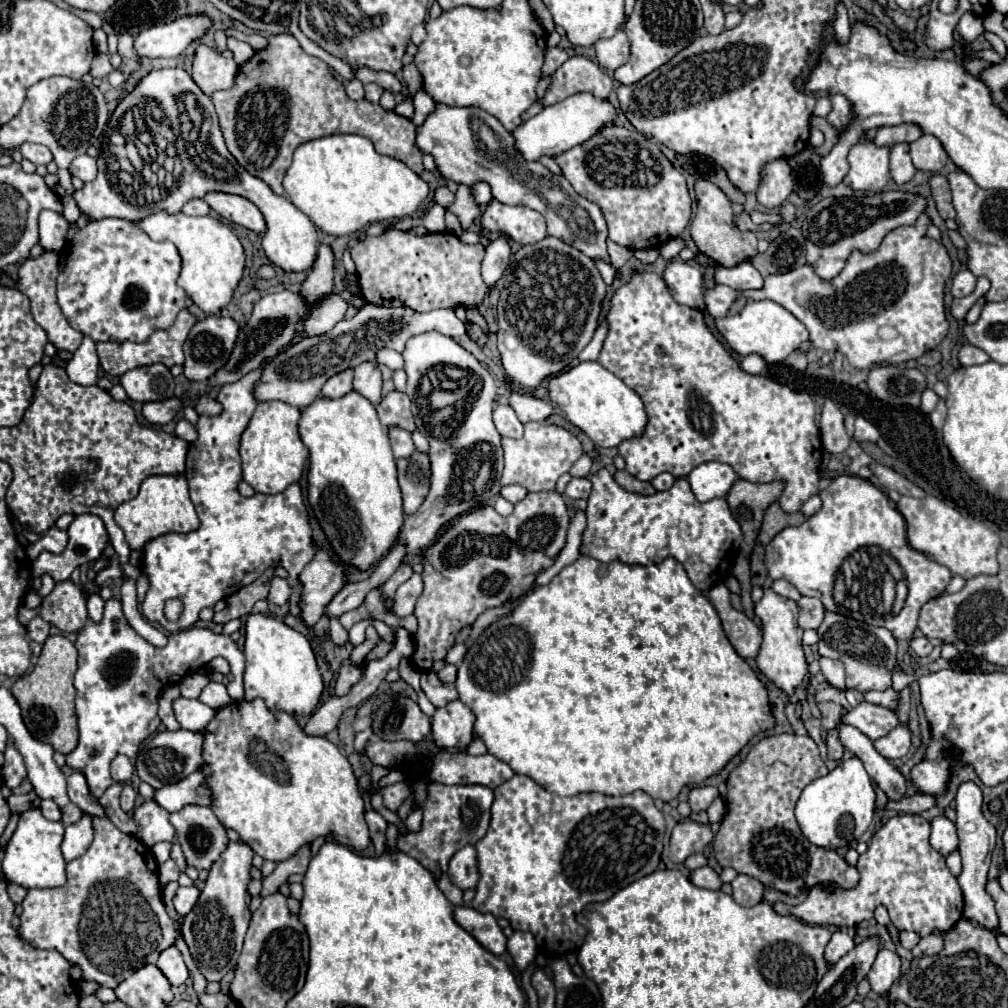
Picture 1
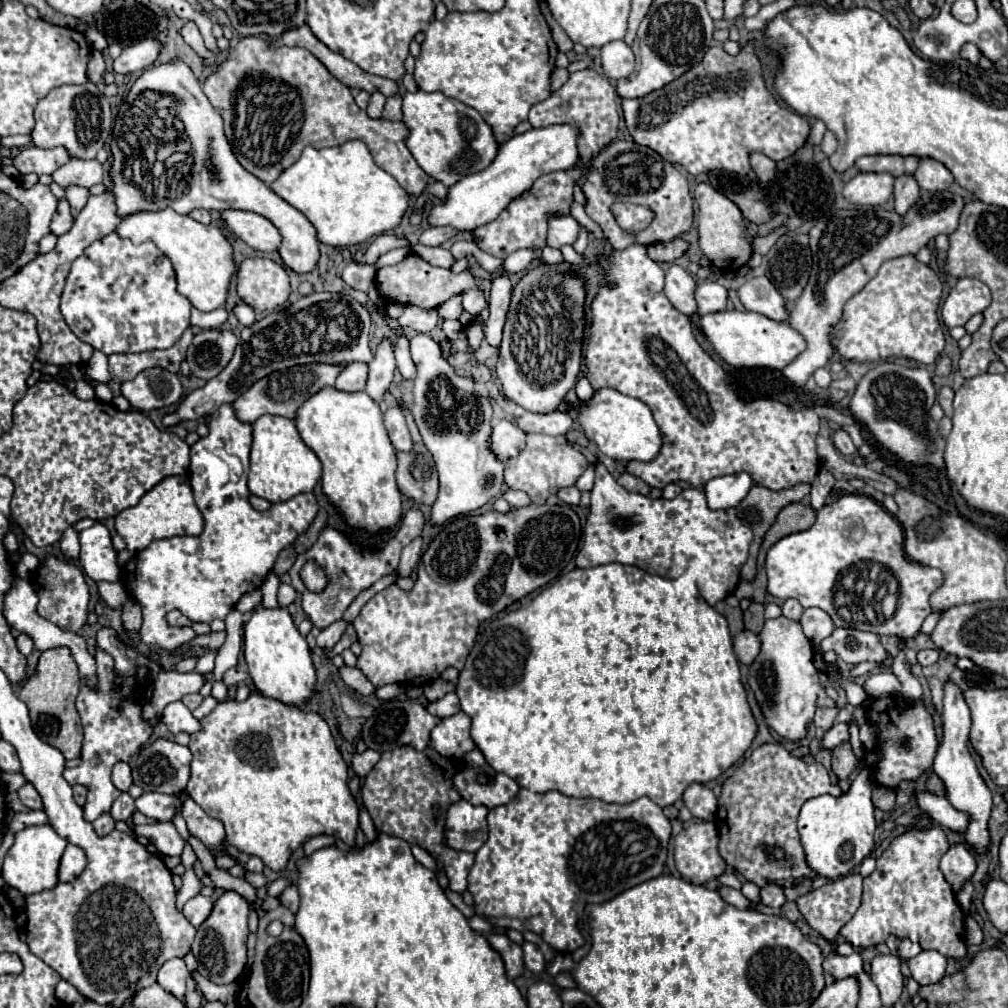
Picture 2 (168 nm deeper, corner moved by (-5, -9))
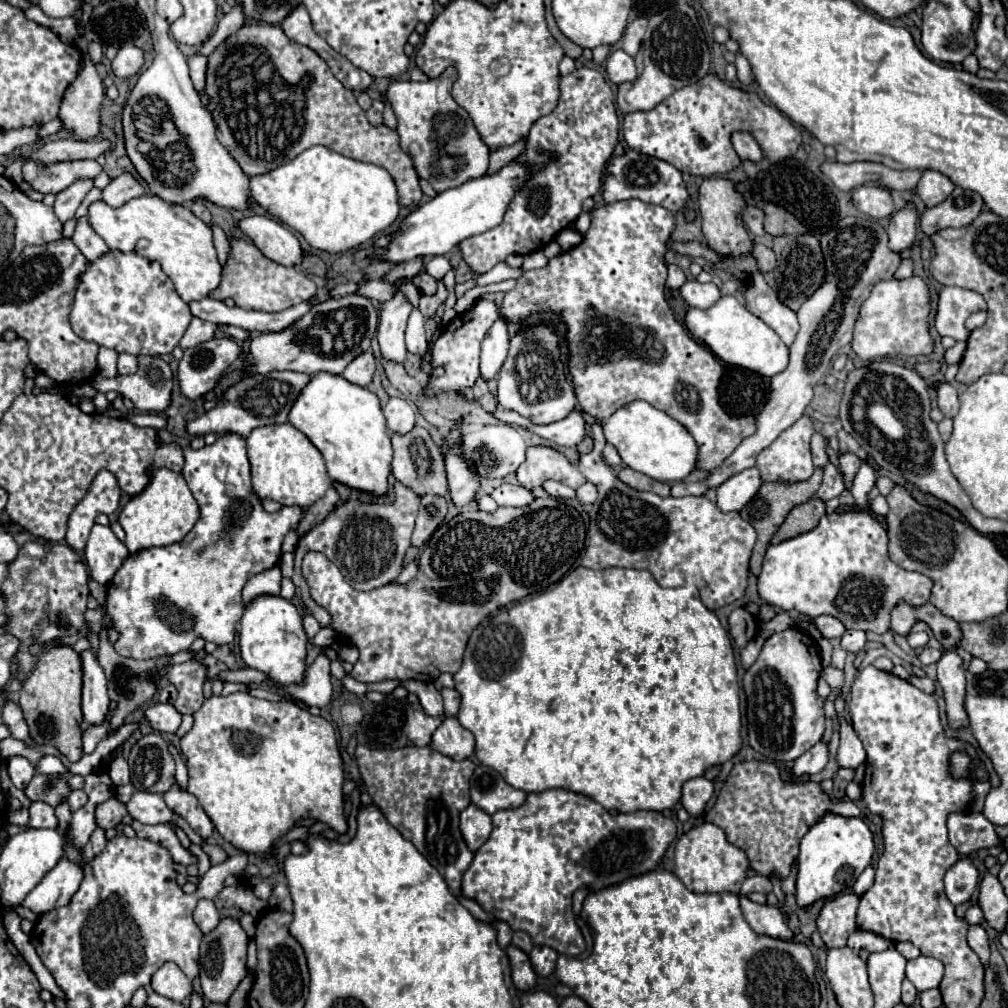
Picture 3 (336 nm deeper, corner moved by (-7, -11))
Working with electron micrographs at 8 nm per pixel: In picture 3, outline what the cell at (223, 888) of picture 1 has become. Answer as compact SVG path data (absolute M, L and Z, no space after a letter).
M231 917L221 919L219 925L203 937L201 957L199 957L199 965L203 969L199 977L201 977L203 995L211 999L213 1003L227 1003L229 995L233 993L233 989L239 985L243 975L247 973L247 943L249 943L249 937L245 929L241 927L237 919L231 919Z

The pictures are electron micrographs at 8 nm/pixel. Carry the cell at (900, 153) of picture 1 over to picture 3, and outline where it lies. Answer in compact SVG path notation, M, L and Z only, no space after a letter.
M907 201L903 205L903 209L893 213L887 233L889 233L889 247L893 251L901 253L903 259L909 257L911 243L915 243L915 239L917 239L917 207L915 207L915 203Z

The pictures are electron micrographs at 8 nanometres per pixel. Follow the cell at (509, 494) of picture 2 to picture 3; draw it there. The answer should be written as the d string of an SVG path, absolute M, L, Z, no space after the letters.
M503 483L491 493L491 497L503 507L527 507L535 499L529 489L517 483Z

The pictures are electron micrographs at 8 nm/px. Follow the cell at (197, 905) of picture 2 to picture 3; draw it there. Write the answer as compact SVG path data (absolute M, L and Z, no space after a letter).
M201 899L201 901L197 903L195 911L193 911L193 919L195 919L195 923L199 925L199 929L201 929L201 931L209 933L211 929L215 929L215 927L217 927L217 923L219 923L219 919L221 919L221 917L219 917L219 911L215 909L213 901Z

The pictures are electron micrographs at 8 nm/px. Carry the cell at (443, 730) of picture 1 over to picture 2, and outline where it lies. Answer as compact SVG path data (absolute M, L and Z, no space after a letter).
M465 713L441 719L441 723L431 731L431 747L437 749L443 757L461 759L465 753L475 749L469 729L471 719Z

